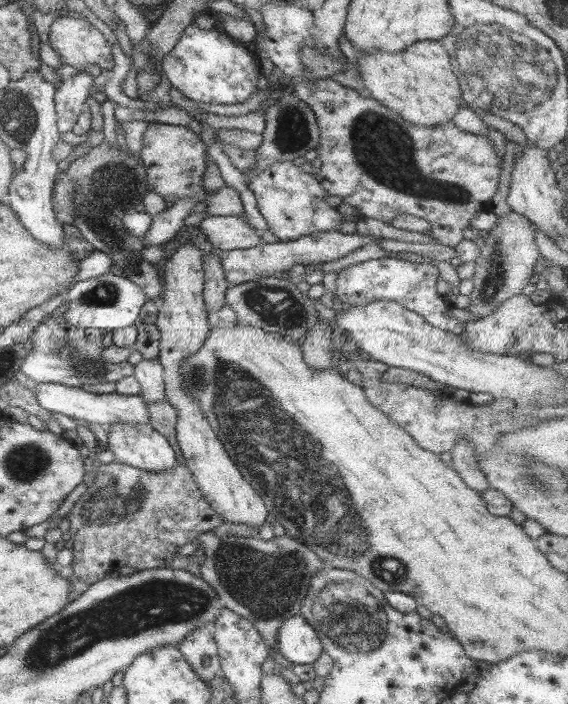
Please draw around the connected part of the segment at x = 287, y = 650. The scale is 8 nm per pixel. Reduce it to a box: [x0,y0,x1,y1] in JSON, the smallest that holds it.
[278,614,323,665]

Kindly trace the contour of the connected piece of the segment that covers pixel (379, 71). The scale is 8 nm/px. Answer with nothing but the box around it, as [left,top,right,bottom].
[358,40,462,126]

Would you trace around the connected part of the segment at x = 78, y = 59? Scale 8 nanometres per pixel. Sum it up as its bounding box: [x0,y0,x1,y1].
[49,15,112,70]

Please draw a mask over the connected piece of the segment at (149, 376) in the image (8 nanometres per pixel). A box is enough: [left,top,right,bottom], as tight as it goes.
[133,358,165,404]

